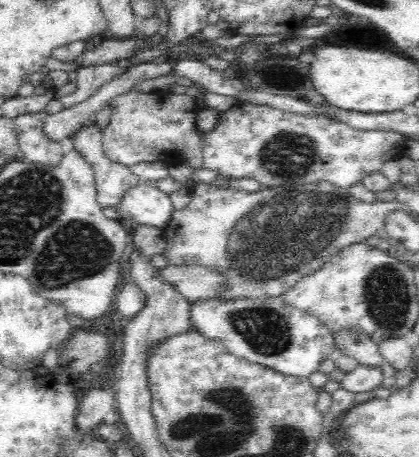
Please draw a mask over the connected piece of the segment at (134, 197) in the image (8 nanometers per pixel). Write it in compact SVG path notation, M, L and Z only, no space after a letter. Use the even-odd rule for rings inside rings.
M140 182L138 186L131 188L116 206L119 214L118 221L132 232L135 227L151 226L152 228L163 229L175 212L170 197L156 188L156 185Z

